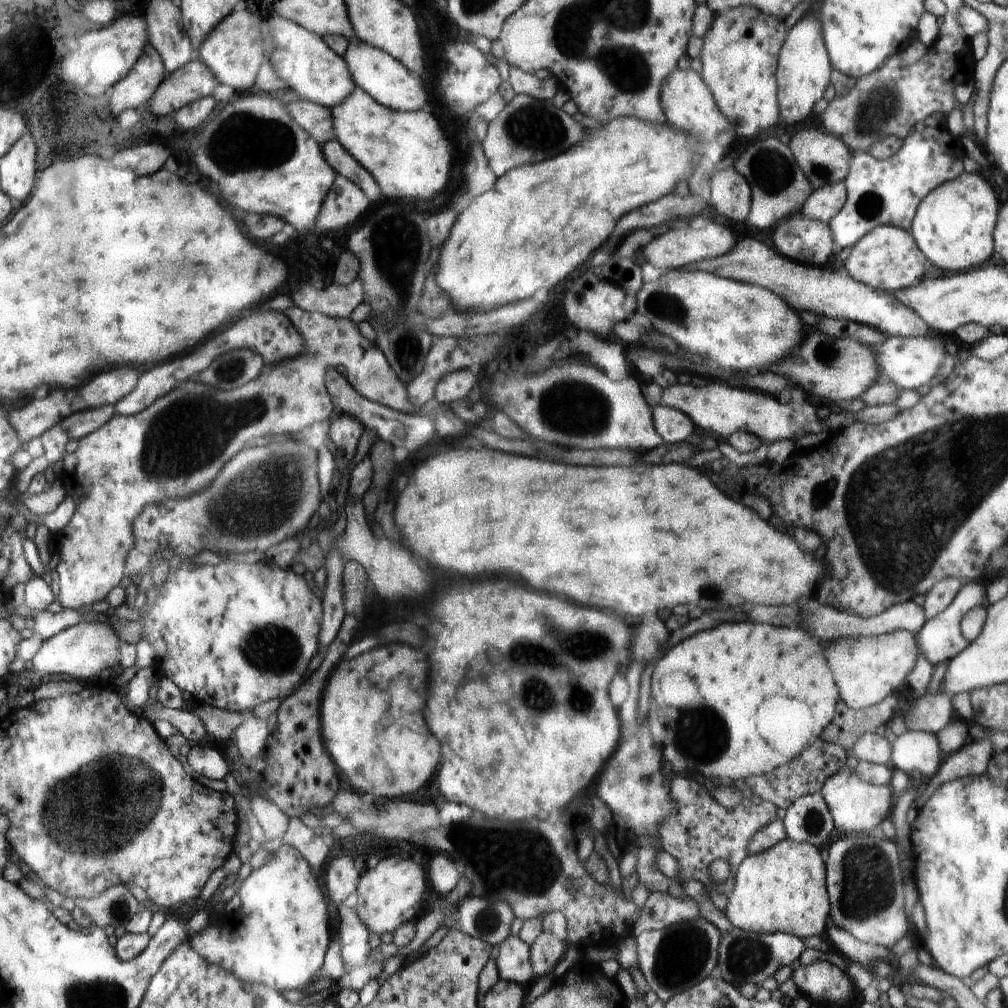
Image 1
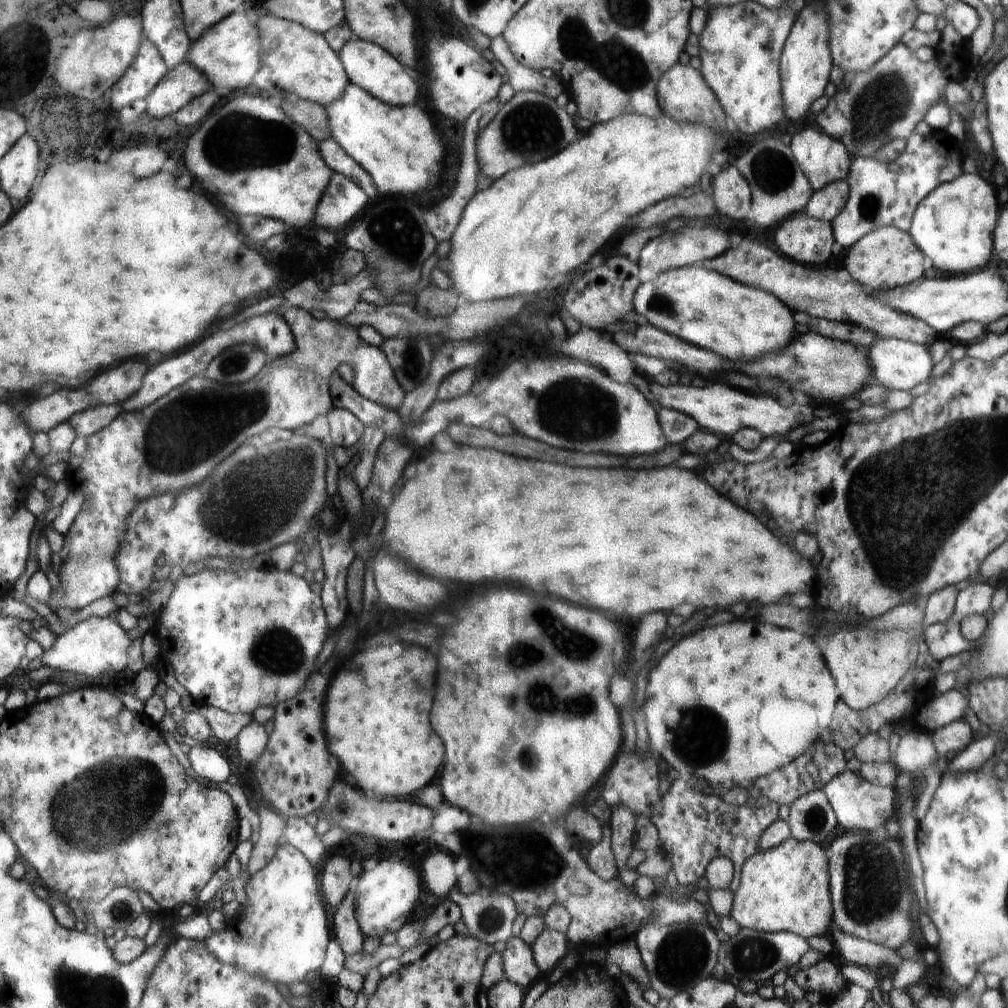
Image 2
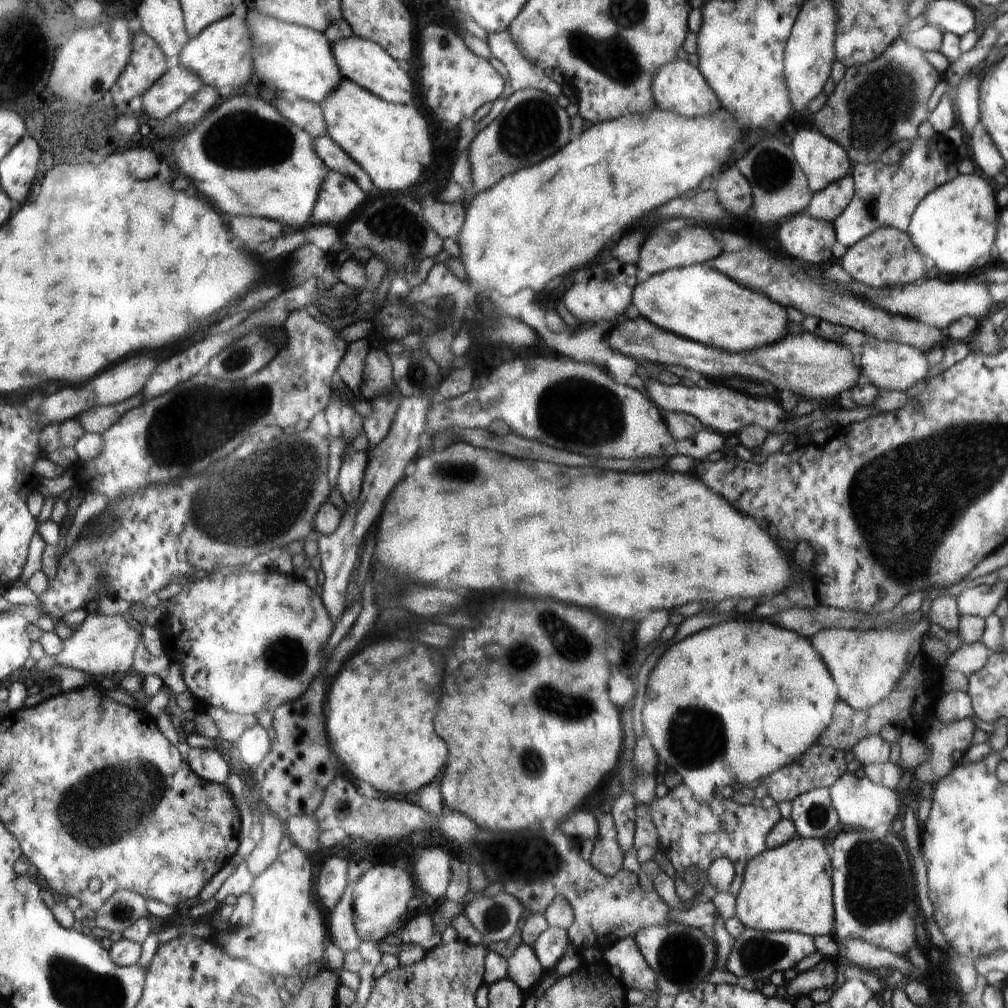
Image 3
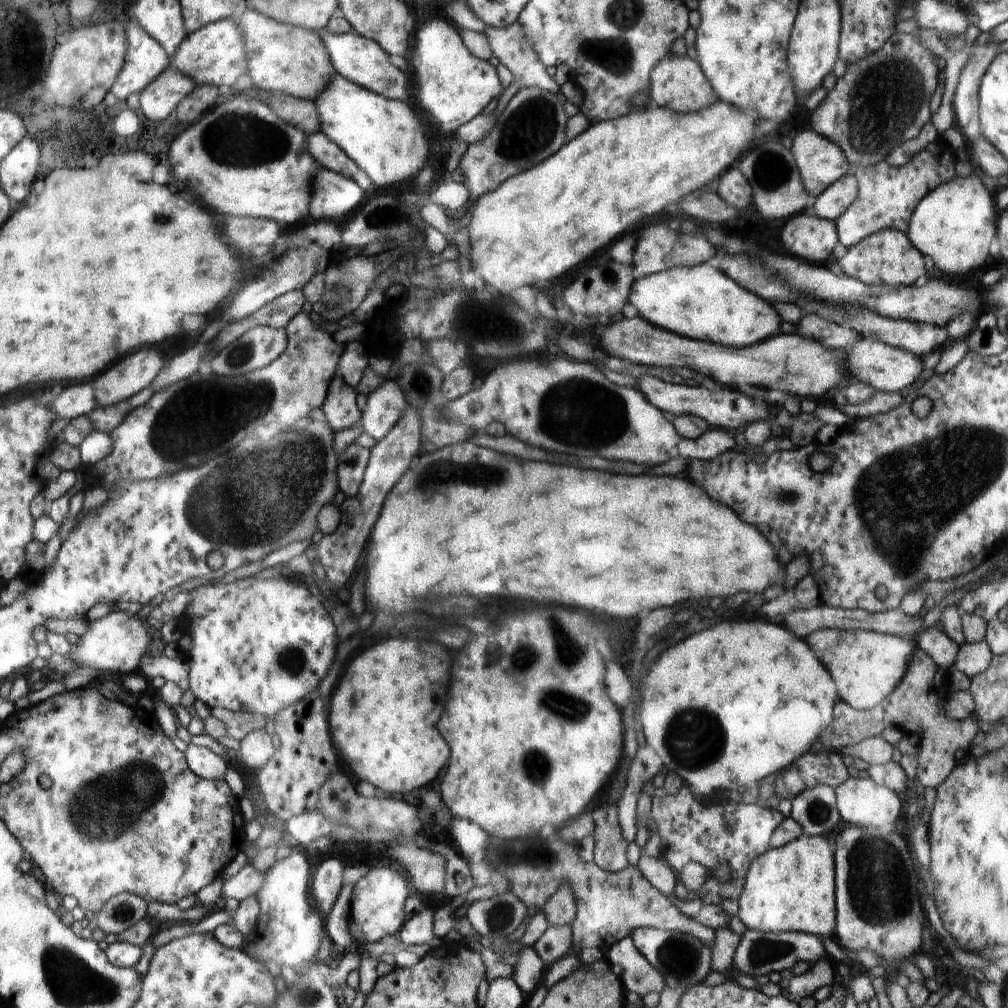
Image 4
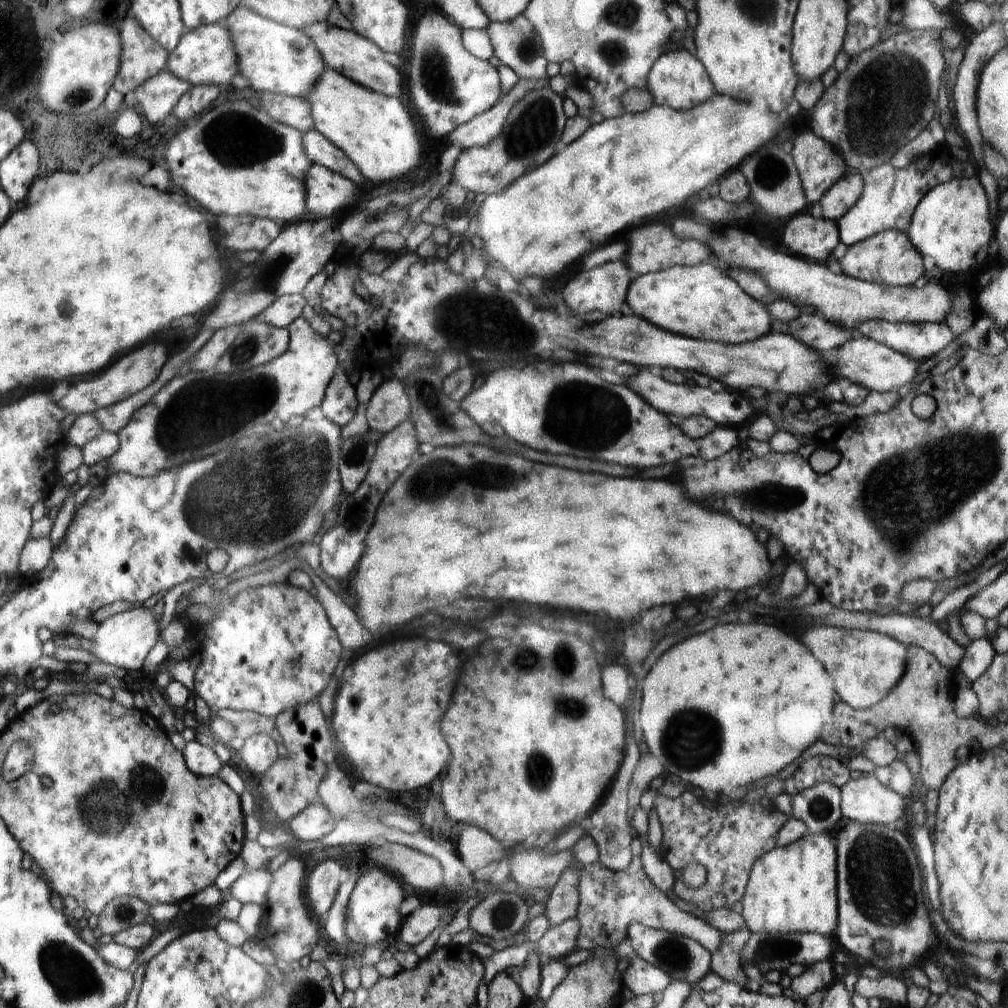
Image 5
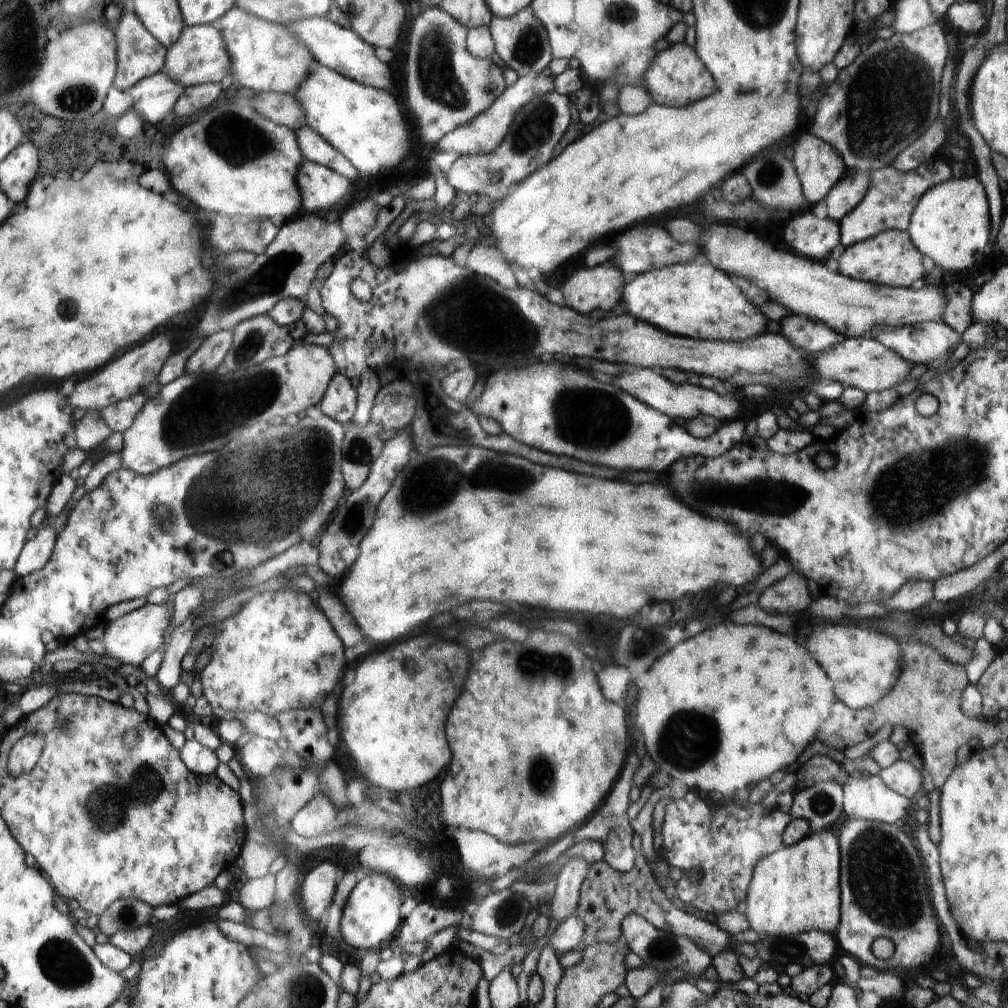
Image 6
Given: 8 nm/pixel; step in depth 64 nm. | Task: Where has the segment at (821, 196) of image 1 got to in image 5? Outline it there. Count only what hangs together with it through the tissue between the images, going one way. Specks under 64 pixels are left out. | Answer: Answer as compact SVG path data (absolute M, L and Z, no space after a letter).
M852 172L834 184L819 200L825 219L839 220L846 215L864 192L864 180L860 173Z

